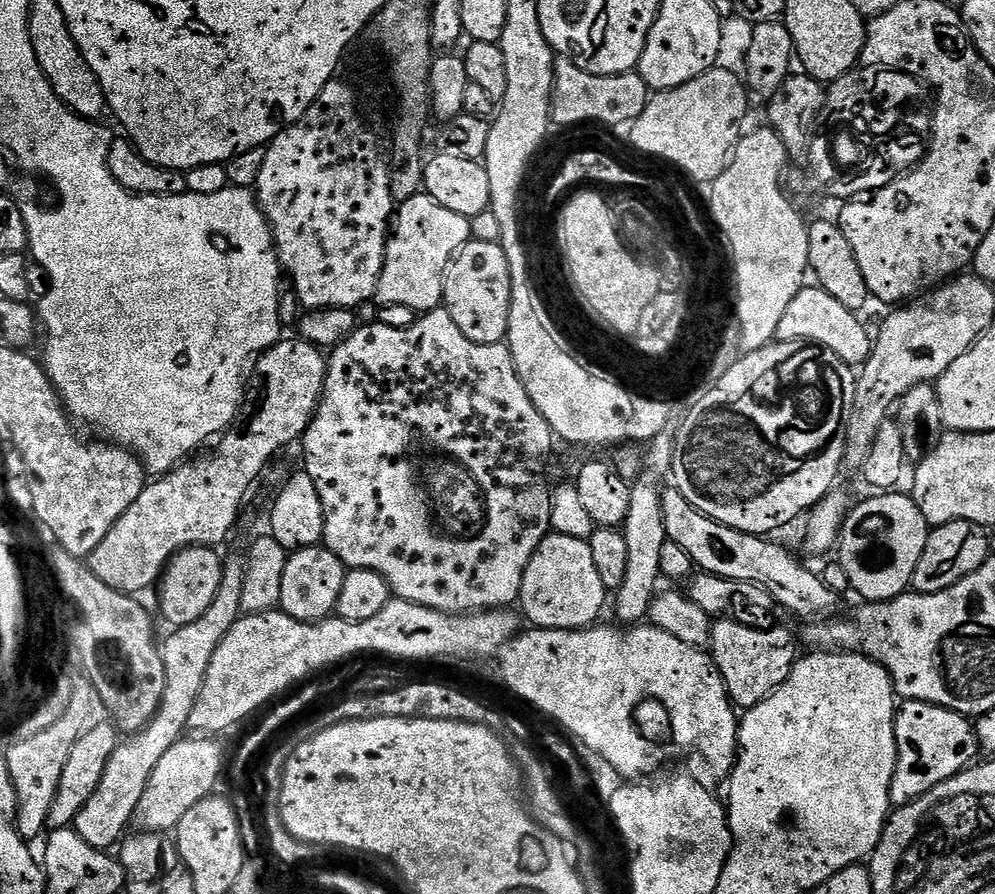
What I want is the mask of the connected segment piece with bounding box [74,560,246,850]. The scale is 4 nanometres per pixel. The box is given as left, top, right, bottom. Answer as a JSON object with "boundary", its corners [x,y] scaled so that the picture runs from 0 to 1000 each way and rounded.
{"boundary":[[[237,626],[228,628],[225,631],[223,651],[219,655],[219,664],[215,667],[215,673],[211,673],[211,678],[207,680],[207,687],[203,687],[203,691],[199,691],[195,696],[180,699],[166,716],[164,713],[163,728],[167,745],[167,772],[161,786],[161,793],[157,796],[157,802],[147,813],[129,826],[126,832],[124,829],[117,836],[111,852],[107,852],[107,861],[103,866],[103,875],[98,875],[98,884],[94,884],[90,897],[86,897],[86,902],[82,902],[76,916],[74,923],[76,931],[82,933],[82,937],[86,937],[86,942],[90,942],[90,946],[113,951],[126,938],[127,932],[130,930],[130,927],[128,928],[129,922],[131,926],[137,912],[139,897],[151,875],[151,866],[155,866],[155,857],[159,857],[163,843],[167,843],[167,839],[171,839],[171,834],[179,831],[190,818],[191,794],[195,794],[195,785],[203,772],[207,749],[211,749],[211,738],[215,736],[215,729],[219,727],[219,720],[223,718],[223,714],[227,714],[231,700],[235,700],[235,696],[240,694],[245,685],[243,678],[243,655],[247,651],[245,638],[246,632],[242,628],[241,631]]]}

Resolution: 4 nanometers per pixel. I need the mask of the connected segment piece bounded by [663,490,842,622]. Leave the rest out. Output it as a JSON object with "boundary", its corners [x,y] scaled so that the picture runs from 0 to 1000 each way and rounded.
{"boundary":[[[678,548],[668,549],[667,587],[671,604],[680,607],[692,621],[703,639],[731,649],[743,649],[745,653],[760,653],[776,666],[781,677],[797,685],[804,696],[823,696],[837,692],[844,680],[845,663],[830,655],[823,639],[815,640],[792,613],[779,609],[779,603],[743,595],[728,586],[718,584],[706,575],[685,553]]]}

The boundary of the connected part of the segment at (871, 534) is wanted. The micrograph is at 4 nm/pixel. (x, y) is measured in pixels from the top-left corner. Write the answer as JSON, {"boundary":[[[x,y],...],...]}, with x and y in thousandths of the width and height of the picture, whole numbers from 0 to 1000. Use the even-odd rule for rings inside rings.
{"boundary":[[[892,548],[887,553],[876,553],[873,559],[853,572],[852,579],[842,601],[842,630],[850,638],[855,661],[861,662],[868,673],[882,671],[897,671],[899,667],[907,667],[914,661],[919,647],[919,636],[923,634],[923,624],[927,624],[927,615],[931,615],[935,588],[923,570],[916,554],[905,551],[905,548]]]}

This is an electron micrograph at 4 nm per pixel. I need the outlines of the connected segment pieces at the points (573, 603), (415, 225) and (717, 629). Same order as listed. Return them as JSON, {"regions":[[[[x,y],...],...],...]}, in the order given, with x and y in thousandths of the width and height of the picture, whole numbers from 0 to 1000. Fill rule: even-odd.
{"regions":[[[[552,597],[541,615],[537,615],[529,633],[521,680],[526,692],[540,702],[583,704],[602,695],[599,692],[607,680],[607,667],[609,660],[605,655],[605,647],[601,647],[590,603]]],[[[423,217],[405,225],[401,229],[400,240],[397,243],[396,254],[393,256],[388,275],[388,289],[378,326],[381,339],[383,341],[412,342],[412,347],[416,347],[420,351],[443,343],[446,334],[446,306],[458,283],[475,267],[473,251],[471,243],[456,239],[456,235],[448,235],[448,230],[444,230],[444,226],[436,226],[436,221],[432,218]]],[[[724,691],[715,699],[714,733],[732,768],[732,780],[737,789],[741,793],[751,794],[762,790],[790,763],[796,746],[800,744],[802,728],[799,714],[788,702],[755,702],[736,692]]]]}

